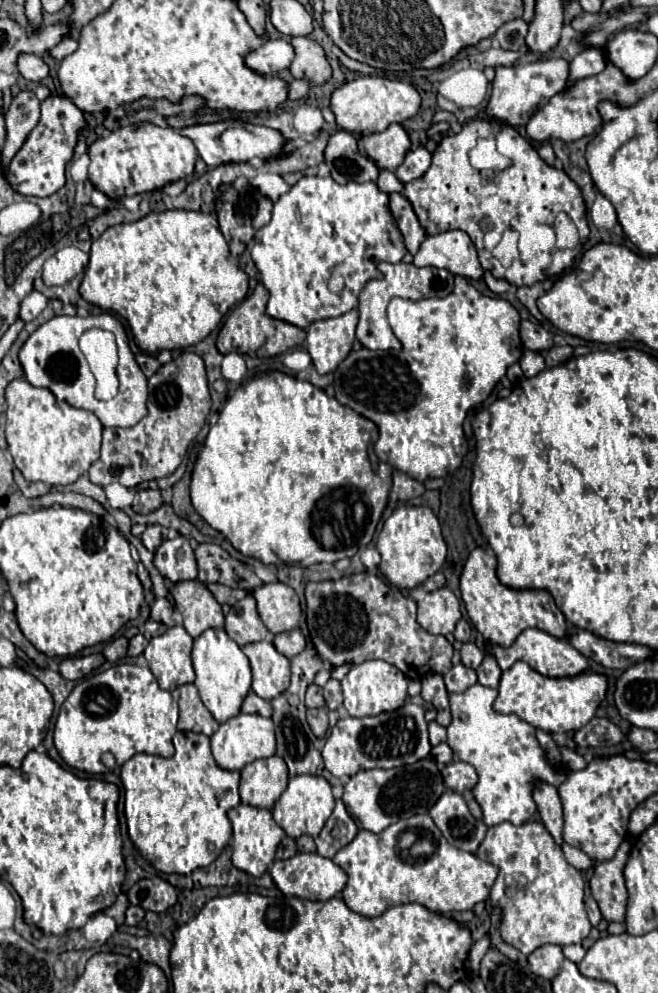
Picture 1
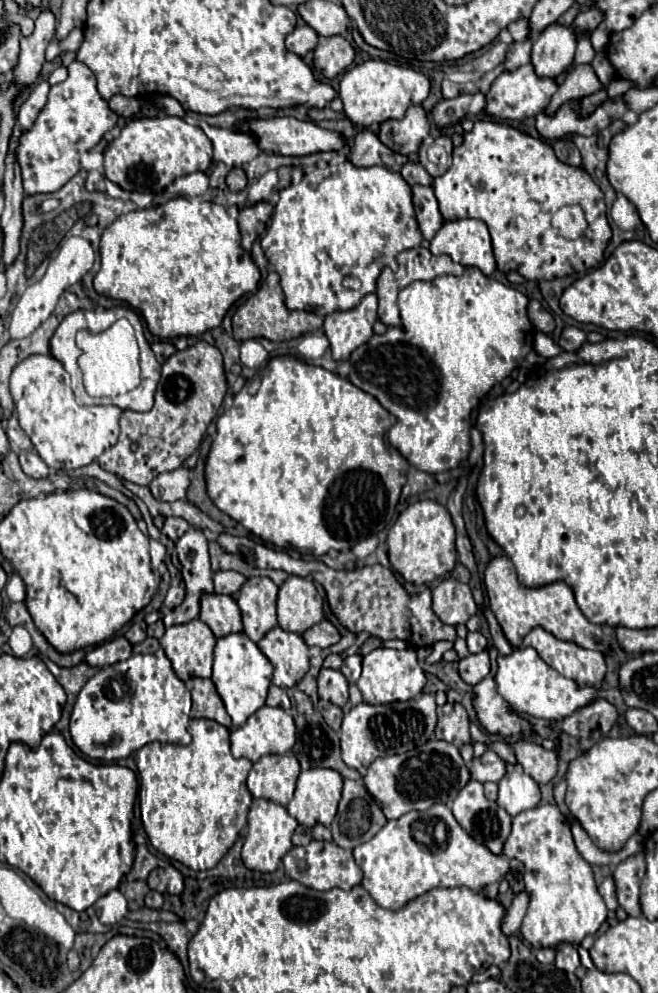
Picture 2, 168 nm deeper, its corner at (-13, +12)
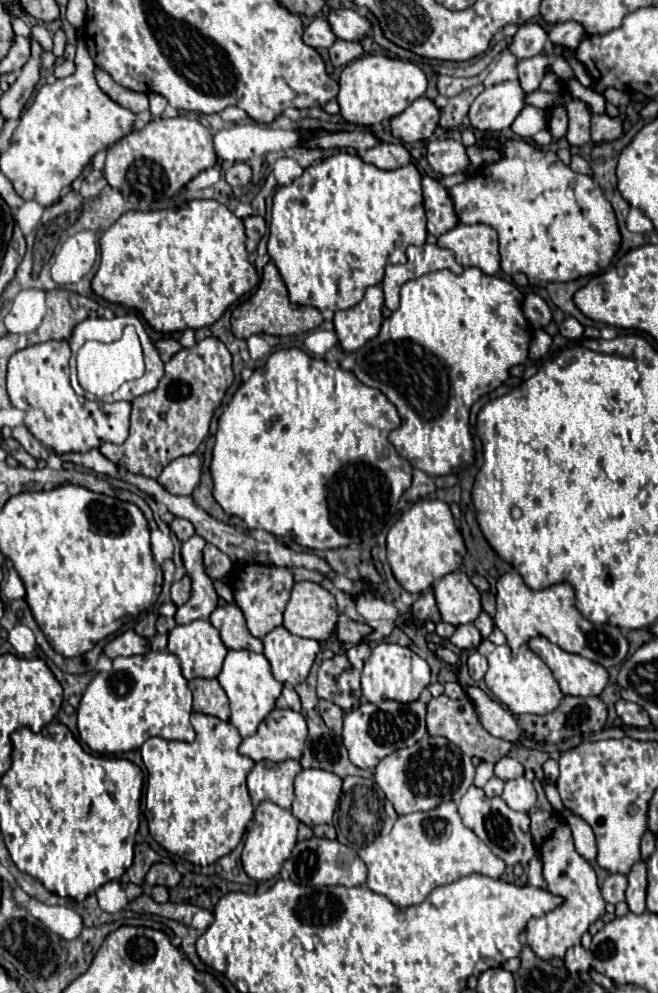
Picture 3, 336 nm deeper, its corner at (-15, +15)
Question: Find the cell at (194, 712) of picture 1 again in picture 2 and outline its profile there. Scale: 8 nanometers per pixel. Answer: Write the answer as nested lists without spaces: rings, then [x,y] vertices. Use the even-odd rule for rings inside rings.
[[[194,679],[191,698],[191,718],[204,717],[204,719],[218,721],[226,727],[231,726],[231,718],[224,709],[224,703],[222,703],[212,679]]]

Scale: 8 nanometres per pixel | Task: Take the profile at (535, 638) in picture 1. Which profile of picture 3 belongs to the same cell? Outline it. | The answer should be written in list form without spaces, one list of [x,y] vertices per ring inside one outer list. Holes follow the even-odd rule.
[[[544,636],[532,638],[528,646],[548,664],[564,694],[592,696],[600,694],[608,684],[608,670],[602,664],[596,664],[578,654],[564,652]]]

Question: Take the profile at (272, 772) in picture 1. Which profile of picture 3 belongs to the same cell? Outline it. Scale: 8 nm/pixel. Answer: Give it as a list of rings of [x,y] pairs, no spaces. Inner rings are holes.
[[[282,760],[256,762],[252,772],[248,774],[248,792],[254,804],[262,800],[270,800],[280,808],[290,808],[294,800],[294,776],[300,772],[298,760]]]

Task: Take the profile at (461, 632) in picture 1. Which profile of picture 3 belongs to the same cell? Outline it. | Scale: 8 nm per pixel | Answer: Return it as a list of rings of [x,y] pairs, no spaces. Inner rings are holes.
[[[482,612],[482,614],[474,620],[474,626],[480,630],[480,634],[482,634],[484,638],[488,638],[490,632],[494,630],[494,620],[492,620],[486,612]]]

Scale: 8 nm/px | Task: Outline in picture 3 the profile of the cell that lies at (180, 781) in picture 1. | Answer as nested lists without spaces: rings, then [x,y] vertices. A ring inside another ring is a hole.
[[[194,712],[192,726],[196,732],[196,740],[192,744],[164,738],[148,738],[144,742],[142,760],[148,770],[144,816],[152,838],[170,854],[176,854],[192,864],[212,864],[238,846],[248,822],[252,820],[254,806],[246,788],[246,776],[252,770],[254,760],[238,754],[242,736],[230,722]]]

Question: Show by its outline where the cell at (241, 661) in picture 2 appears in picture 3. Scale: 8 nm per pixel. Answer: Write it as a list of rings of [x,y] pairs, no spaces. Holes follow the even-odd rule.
[[[228,650],[222,672],[218,674],[218,682],[230,700],[230,708],[232,708],[230,722],[238,728],[242,738],[252,736],[256,732],[258,724],[274,708],[274,702],[282,690],[282,684],[272,676],[272,668],[266,656],[250,650]]]

